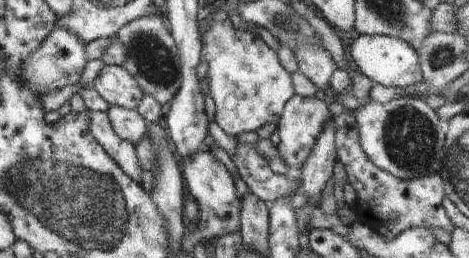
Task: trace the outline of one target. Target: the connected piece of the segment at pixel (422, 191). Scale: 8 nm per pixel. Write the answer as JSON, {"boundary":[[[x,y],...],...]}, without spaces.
{"boundary":[[[343,111],[332,116],[335,158],[344,167],[347,183],[355,194],[354,214],[358,221],[374,231],[380,239],[391,241],[403,230],[412,227],[440,229],[451,232],[453,224],[445,215],[441,202],[445,197],[442,192],[444,173],[432,173],[420,178],[400,180],[379,168],[376,168],[360,148],[357,126],[352,113]]]}

